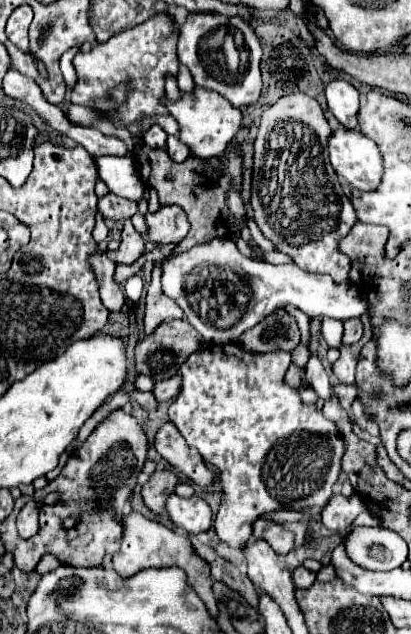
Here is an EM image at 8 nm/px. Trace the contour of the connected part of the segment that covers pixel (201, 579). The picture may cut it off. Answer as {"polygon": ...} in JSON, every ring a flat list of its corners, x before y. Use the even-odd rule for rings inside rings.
{"polygon":[[129,512,125,516,119,516,117,520,123,526,121,548,117,550,117,554,113,554,113,566,115,566,115,572,119,576,129,578,129,576,137,574,139,570,145,570,145,568,163,568,163,566,183,568,187,572,187,576,189,576,189,584,195,588,195,592,199,594,199,598,205,602,205,606,211,612,211,616,217,616,217,602,215,602,215,596,213,596,211,568,193,550,193,546,187,540,187,536,179,536,179,534,171,532,163,524,149,520,143,514,139,514,139,512]]}

